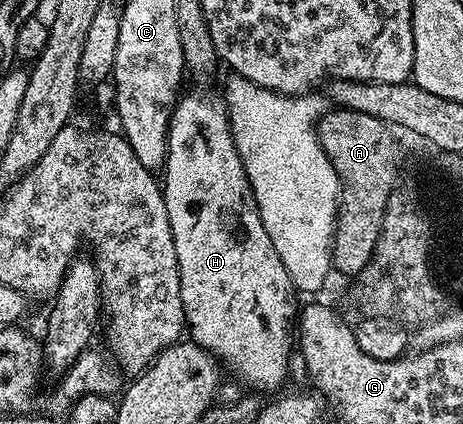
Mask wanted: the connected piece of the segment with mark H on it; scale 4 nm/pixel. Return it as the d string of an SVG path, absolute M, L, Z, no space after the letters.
M209 89L195 90L199 91L193 91L190 95L182 94L177 100L177 108L173 110L173 116L169 122L169 148L163 168L165 204L167 205L167 217L171 221L171 233L175 237L175 257L179 265L179 289L183 301L187 335L192 342L198 343L203 350L209 352L226 368L229 366L238 375L234 376L242 384L248 385L250 388L253 386L257 391L273 391L289 375L289 334L292 331L294 334L295 331L295 320L299 315L299 302L297 303L299 295L283 261L279 261L279 253L275 253L275 245L271 245L271 237L267 237L267 229L263 229L263 221L257 212L257 202L253 196L249 178L243 169L239 149L233 140L233 129L229 124L229 109L224 98L220 94L212 95L211 92L205 91Z

